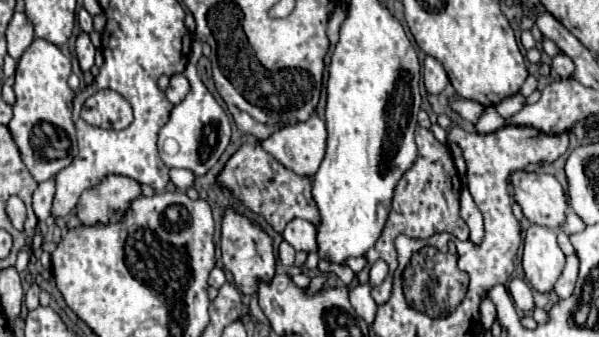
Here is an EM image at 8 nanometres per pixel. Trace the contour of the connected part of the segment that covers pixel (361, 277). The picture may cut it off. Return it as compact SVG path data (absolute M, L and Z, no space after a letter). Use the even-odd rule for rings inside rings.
M420 125L416 127L416 145L418 145L416 163L402 175L402 179L394 187L394 199L392 199L386 227L384 227L380 239L376 241L376 245L372 249L368 249L368 253L364 255L368 265L358 273L358 281L368 283L368 271L376 259L384 259L390 265L390 273L384 279L384 283L372 289L372 297L378 305L384 305L390 299L392 279L394 279L394 271L398 267L398 253L394 247L394 239L400 233L406 233L412 239L428 239L436 233L450 233L460 241L468 241L468 225L460 217L460 205L458 205L462 183L458 179L458 171L454 167L452 153L450 153L448 145L440 143L432 135L430 129L424 129Z

